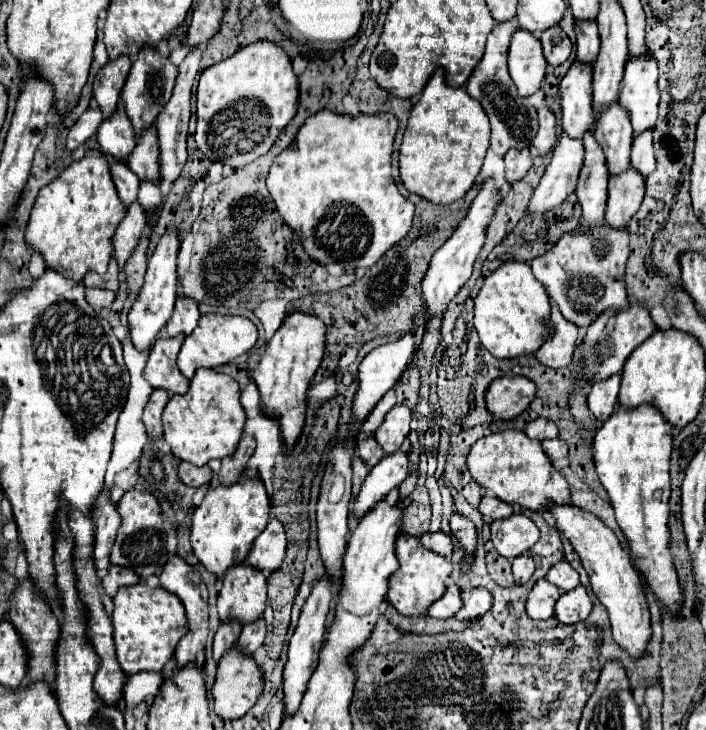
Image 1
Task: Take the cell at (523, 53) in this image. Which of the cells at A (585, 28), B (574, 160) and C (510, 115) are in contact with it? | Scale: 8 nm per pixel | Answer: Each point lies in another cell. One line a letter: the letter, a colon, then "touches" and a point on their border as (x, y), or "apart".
A: apart
B: apart
C: touches (508, 68)

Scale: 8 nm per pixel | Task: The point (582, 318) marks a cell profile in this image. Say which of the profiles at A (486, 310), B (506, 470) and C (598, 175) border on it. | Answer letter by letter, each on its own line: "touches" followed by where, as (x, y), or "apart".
A: touches (540, 281)
B: apart
C: touches (591, 227)

